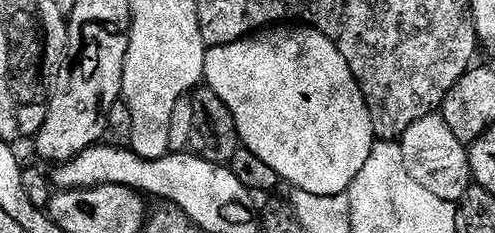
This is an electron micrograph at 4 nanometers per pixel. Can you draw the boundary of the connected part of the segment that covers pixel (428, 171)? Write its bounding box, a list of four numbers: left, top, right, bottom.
[401,112,472,203]

